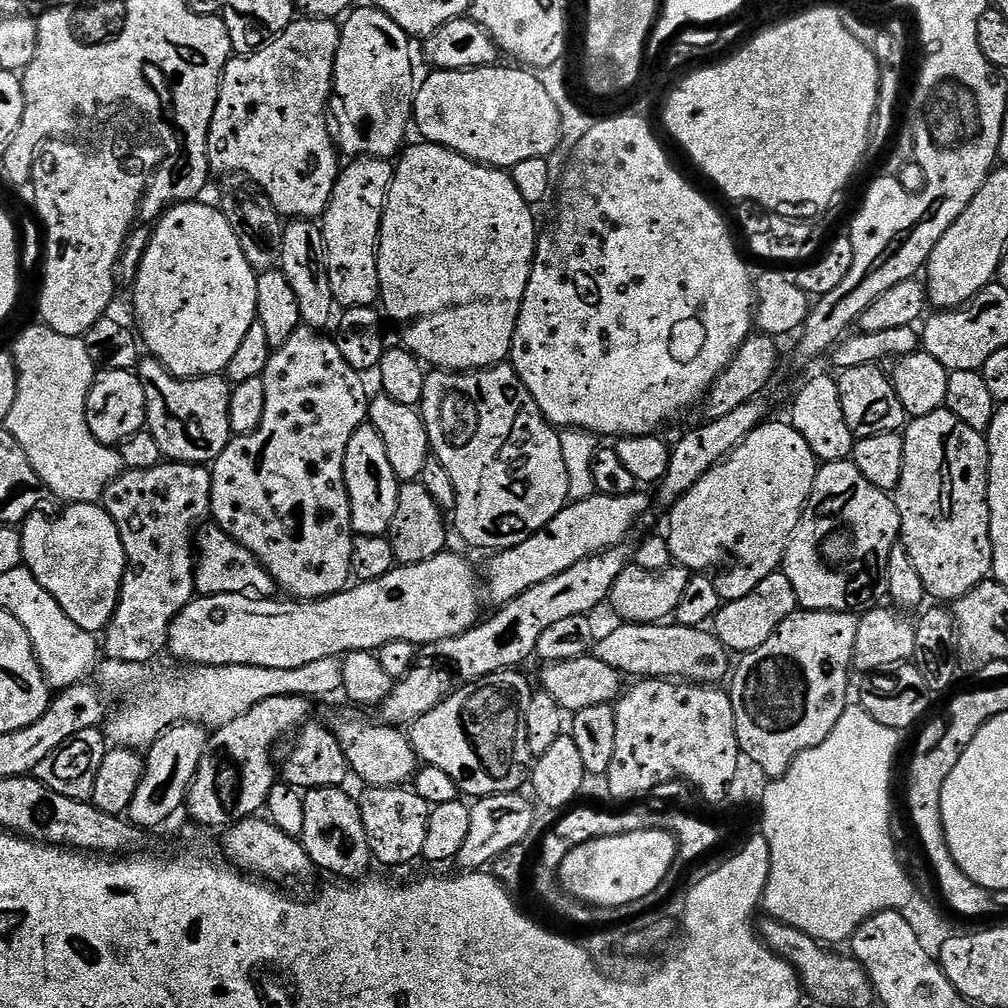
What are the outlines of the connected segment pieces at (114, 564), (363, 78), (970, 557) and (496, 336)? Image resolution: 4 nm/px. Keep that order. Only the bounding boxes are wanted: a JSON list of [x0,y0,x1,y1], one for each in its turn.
[[20,503,128,634],[332,6,414,160],[894,407,992,602],[378,143,538,374]]

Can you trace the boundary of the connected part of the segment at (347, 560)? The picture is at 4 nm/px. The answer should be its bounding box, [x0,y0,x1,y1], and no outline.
[211,326,370,601]

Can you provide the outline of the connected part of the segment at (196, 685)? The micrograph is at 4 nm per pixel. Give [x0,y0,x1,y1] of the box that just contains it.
[96,656,344,750]

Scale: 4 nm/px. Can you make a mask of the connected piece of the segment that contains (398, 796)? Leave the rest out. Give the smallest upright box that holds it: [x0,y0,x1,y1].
[358,786,433,864]

